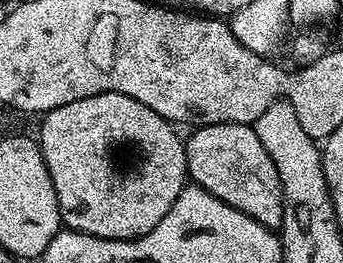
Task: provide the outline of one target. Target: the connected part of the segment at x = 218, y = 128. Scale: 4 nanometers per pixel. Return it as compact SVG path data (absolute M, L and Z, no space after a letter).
M204 124L193 131L185 141L189 179L266 228L281 229L284 202L280 174L256 130L249 124Z

